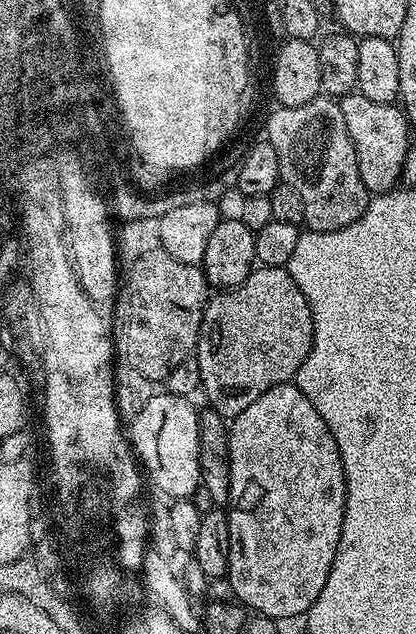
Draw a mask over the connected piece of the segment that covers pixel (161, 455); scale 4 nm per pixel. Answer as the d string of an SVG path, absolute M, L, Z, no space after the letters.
M160 391L130 423L130 444L147 480L149 477L156 489L166 491L175 499L191 498L192 493L201 488L198 459L200 413L192 403L189 398Z

